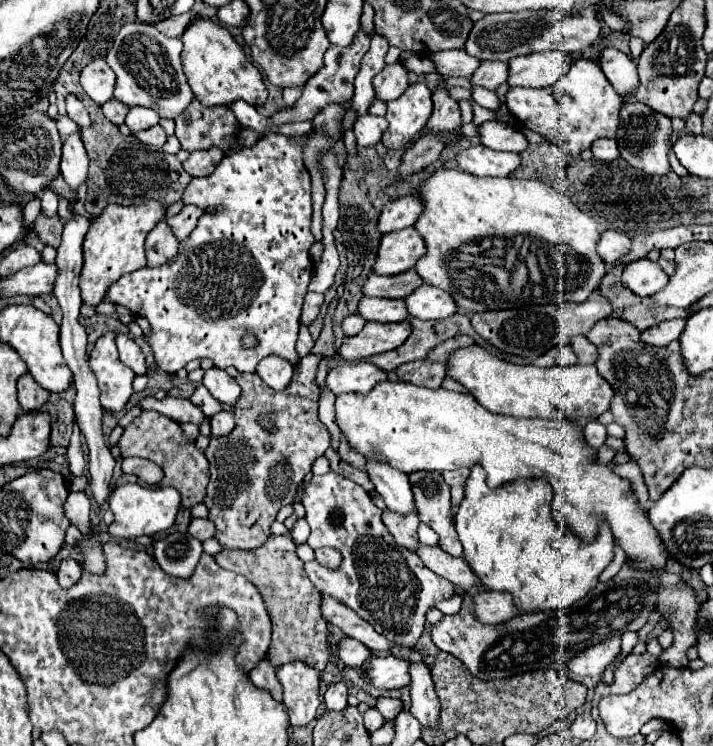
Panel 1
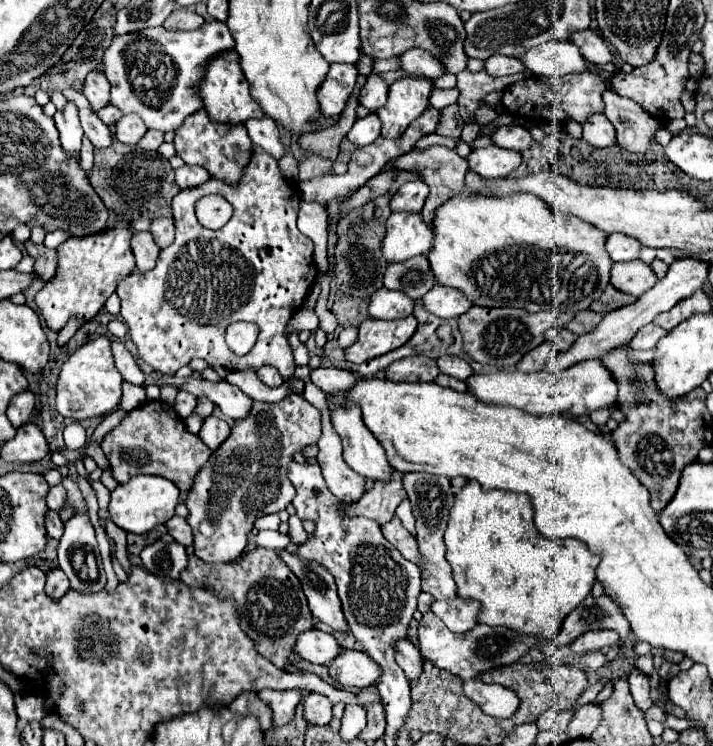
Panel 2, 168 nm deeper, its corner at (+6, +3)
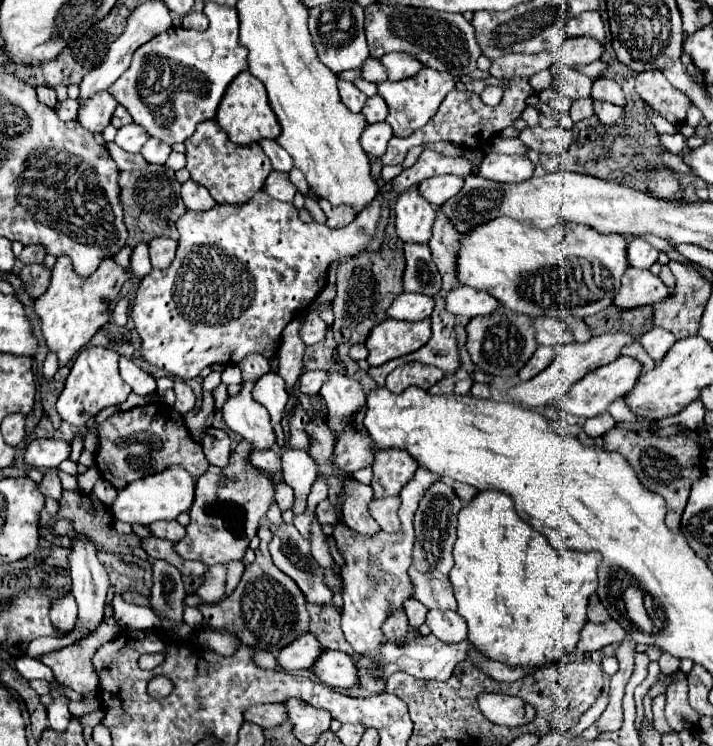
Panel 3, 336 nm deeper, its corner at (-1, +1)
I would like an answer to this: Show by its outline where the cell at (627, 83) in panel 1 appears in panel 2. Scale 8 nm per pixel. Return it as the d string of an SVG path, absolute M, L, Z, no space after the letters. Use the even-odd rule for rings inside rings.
M587 29L587 33L575 33L573 43L581 49L583 57L593 65L607 65L613 61L613 55L605 45L605 41L591 29Z

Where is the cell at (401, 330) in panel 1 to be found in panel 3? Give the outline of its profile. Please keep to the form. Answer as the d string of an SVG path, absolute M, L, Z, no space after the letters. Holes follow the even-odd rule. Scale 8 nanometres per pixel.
M386 319L372 331L368 337L366 349L370 351L368 363L372 367L384 365L390 359L408 355L424 347L432 337L430 329L430 319L422 321L396 321L396 319Z

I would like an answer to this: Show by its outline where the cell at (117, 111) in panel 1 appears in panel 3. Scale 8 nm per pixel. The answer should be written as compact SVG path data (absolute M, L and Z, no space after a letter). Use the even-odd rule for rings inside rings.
M118 105L116 111L114 111L114 117L112 117L112 125L114 125L116 129L120 129L122 125L126 125L126 123L130 123L130 121L132 121L132 115L130 115L122 105Z

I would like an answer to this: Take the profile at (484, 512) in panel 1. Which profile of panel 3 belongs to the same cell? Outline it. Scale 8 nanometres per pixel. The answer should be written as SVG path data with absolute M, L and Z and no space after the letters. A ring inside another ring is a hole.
M482 491L458 515L458 539L452 549L454 567L450 581L458 601L458 615L468 623L468 641L484 657L508 667L544 667L570 655L586 623L586 605L590 593L598 587L596 569L600 555L592 553L556 553L540 533L534 533L516 511L512 499L498 491Z

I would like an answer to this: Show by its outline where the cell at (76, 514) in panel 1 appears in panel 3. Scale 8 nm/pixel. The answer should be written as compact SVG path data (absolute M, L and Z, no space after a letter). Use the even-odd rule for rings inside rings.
M46 471L42 481L38 483L38 489L42 495L46 497L52 497L52 499L60 499L62 495L62 483L60 483L60 477L54 473L54 471Z

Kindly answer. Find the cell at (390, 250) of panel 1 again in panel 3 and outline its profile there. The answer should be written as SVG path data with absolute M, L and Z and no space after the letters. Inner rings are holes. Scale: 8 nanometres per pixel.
M408 189L400 193L396 205L396 233L402 241L428 243L432 237L432 225L436 219L436 209L430 205L418 189Z

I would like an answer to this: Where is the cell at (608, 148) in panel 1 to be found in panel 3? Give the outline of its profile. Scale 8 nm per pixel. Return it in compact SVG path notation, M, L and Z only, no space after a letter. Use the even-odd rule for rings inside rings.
M594 99L592 105L594 105L594 113L598 115L598 119L600 119L604 125L614 125L616 119L624 113L622 107L612 105L612 103L606 103L606 101L598 101L598 99Z

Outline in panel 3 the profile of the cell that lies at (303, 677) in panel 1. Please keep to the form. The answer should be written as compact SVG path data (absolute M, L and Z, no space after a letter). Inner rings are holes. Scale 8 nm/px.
M274 703L274 705L254 705L254 707L248 707L244 711L244 721L250 721L250 723L256 723L260 727L276 727L280 723L286 721L286 715L284 715L284 705L282 703Z

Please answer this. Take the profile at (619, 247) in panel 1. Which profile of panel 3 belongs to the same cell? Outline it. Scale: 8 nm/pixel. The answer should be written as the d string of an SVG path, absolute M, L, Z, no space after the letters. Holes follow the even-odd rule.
M630 239L628 243L628 263L636 269L650 269L658 261L658 249L654 249L644 239Z

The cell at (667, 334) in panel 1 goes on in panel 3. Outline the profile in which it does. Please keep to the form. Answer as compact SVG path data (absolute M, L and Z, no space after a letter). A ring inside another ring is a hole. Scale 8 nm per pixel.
M654 327L652 331L644 333L640 337L640 343L642 347L646 349L646 353L656 361L660 363L664 359L664 355L668 353L668 349L676 343L676 337L670 333L670 331L664 331L660 327Z

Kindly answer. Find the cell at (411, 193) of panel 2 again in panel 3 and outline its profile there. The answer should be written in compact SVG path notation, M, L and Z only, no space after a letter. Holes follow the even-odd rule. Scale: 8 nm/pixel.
M436 175L432 179L424 179L418 189L424 199L428 199L434 207L440 207L444 201L454 197L464 185L464 177L460 175Z

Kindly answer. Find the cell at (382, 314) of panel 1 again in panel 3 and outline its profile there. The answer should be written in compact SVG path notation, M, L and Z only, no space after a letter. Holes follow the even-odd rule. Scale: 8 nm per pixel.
M402 293L396 297L396 303L388 309L388 317L404 319L404 321L420 321L428 319L434 311L434 297L420 295L420 293Z

